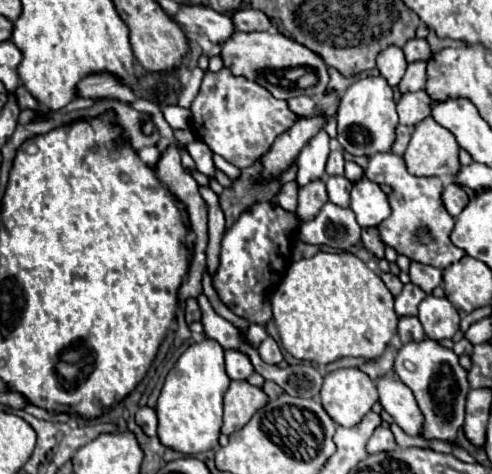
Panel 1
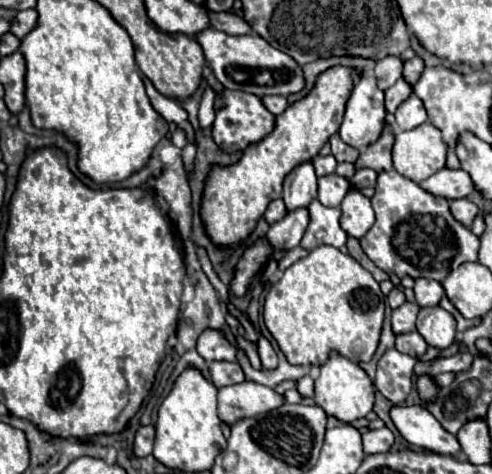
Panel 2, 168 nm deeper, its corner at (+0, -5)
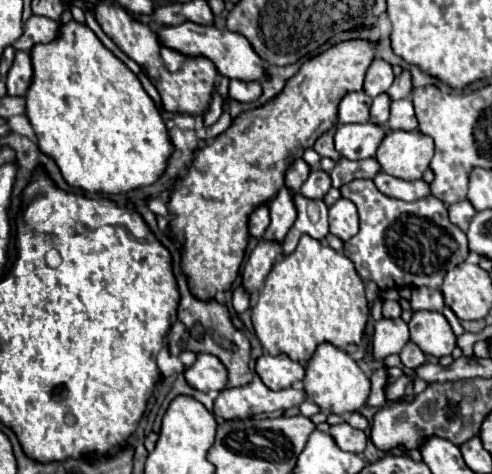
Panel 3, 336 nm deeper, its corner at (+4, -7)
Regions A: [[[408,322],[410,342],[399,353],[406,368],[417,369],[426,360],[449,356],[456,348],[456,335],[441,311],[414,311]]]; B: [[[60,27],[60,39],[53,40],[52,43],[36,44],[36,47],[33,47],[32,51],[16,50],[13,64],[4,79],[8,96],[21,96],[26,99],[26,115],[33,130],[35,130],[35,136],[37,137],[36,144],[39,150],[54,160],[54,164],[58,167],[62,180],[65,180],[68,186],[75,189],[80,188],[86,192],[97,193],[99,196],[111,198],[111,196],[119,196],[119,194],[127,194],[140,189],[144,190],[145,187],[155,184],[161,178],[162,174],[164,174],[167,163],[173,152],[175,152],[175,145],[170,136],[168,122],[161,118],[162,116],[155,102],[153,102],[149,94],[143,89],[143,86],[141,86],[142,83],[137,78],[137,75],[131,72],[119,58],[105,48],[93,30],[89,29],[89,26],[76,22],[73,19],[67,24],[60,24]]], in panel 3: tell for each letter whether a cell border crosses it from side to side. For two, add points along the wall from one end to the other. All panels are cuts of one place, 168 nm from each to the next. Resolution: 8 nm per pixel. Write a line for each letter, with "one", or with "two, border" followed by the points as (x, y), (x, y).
A: two, border (410, 341), (420, 349), (427, 358)
B: two, border (30, 51), (33, 72), (24, 97)

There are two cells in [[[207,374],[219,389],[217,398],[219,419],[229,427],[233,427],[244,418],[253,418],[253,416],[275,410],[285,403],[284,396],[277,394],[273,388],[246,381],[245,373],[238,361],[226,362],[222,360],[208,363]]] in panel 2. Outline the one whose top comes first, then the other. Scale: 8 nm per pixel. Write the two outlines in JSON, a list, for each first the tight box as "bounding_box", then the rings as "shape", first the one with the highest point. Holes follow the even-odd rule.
[{"bounding_box":[207,360,246,389],"shape":[[[222,360],[208,363],[207,374],[217,389],[246,382],[245,373],[243,373],[238,361],[226,362]]]},{"bounding_box":[217,381,285,427],"shape":[[[250,381],[220,388],[217,401],[219,419],[229,427],[244,418],[275,410],[285,403],[284,396],[277,394],[273,388]]]}]

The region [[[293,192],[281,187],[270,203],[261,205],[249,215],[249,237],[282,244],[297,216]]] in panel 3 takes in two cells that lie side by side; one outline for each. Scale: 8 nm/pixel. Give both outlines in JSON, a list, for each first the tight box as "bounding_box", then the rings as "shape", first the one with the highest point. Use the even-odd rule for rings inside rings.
[{"bounding_box":[263,187,297,244],"shape":[[[281,187],[277,195],[268,203],[270,224],[263,233],[263,240],[282,244],[289,228],[297,216],[297,210],[293,204],[293,192]]]},{"bounding_box":[249,205,270,239],"shape":[[[261,205],[249,215],[249,237],[262,239],[263,233],[265,233],[265,229],[269,227],[269,224],[270,215],[268,205]]]}]

